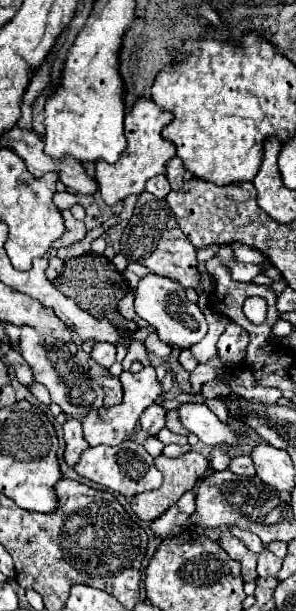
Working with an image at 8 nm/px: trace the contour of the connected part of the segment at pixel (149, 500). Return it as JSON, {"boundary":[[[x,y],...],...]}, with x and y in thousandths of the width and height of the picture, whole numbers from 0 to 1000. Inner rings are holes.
{"boundary":[[[642,736],[608,750],[568,750],[547,743],[520,759],[554,776],[547,795],[520,805],[480,805],[439,822],[446,838],[493,854],[541,848],[622,805],[649,802],[669,782],[703,769],[703,753],[662,736]]]}

